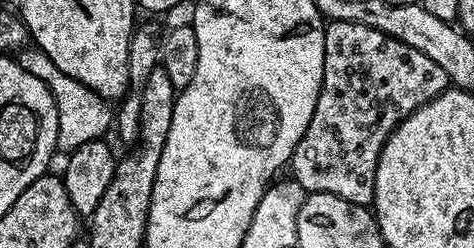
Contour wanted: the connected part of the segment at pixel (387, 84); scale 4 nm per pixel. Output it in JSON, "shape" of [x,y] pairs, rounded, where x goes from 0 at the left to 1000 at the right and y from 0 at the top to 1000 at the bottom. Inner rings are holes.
{"shape":[[[696,81],[686,105],[681,202],[677,375],[665,411],[665,460],[656,460],[656,492],[618,609],[614,710],[646,778],[707,782],[732,798],[732,815],[778,831],[791,782],[791,685],[816,556],[878,435],[949,351],[947,319],[892,202],[876,202],[783,105]]]}

